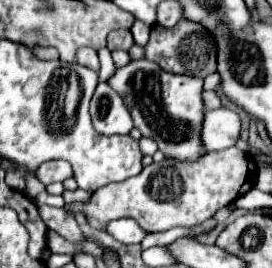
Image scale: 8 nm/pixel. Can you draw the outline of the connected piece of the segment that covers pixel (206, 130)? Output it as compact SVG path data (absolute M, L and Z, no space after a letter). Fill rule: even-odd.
M220 106L216 110L204 112L200 138L206 152L234 146L238 136L240 136L240 116L234 110Z

